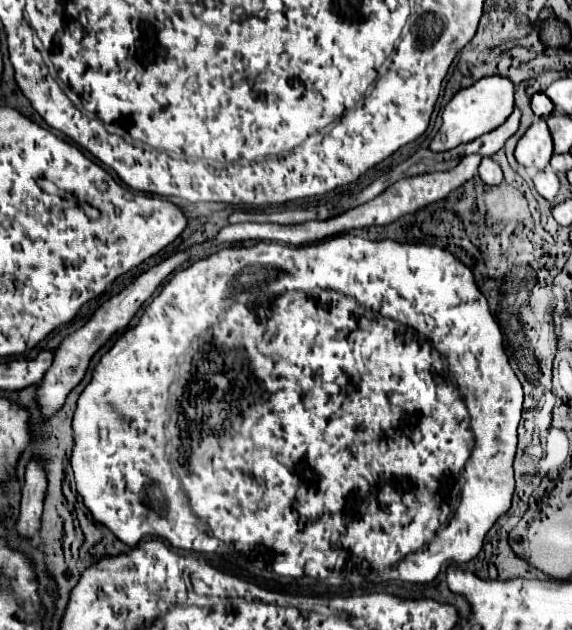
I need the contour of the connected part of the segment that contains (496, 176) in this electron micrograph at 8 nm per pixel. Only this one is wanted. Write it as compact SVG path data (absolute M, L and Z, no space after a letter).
M485 157L481 161L481 165L479 165L479 177L481 177L481 181L485 185L499 185L503 181L501 167L493 159L489 159L489 157Z

